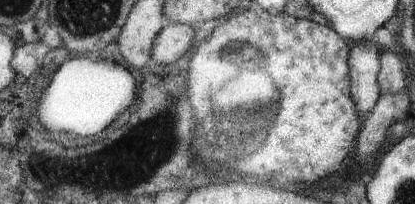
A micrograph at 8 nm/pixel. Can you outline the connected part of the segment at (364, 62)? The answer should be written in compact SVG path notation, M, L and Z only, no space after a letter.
M373 39L350 44L348 50L349 97L357 113L364 118L375 107L380 97L379 85L377 85L380 50Z

